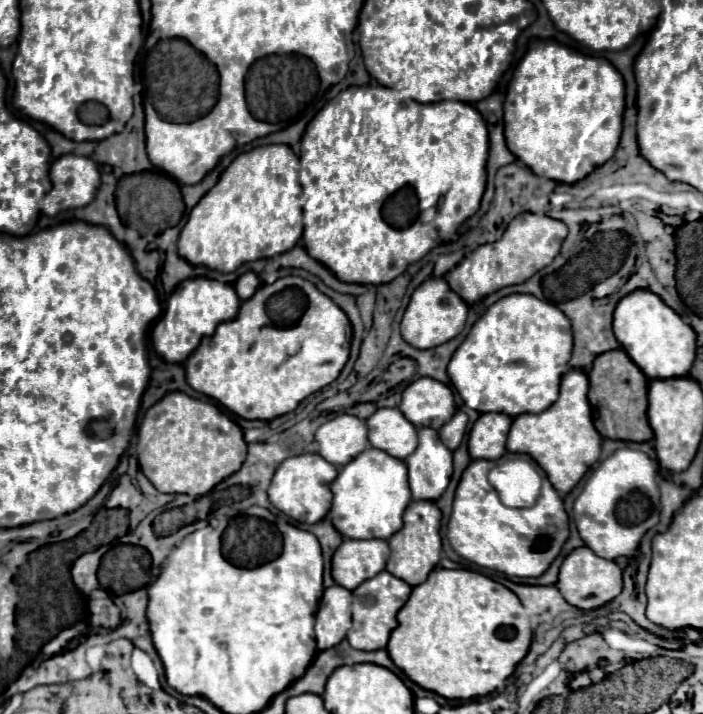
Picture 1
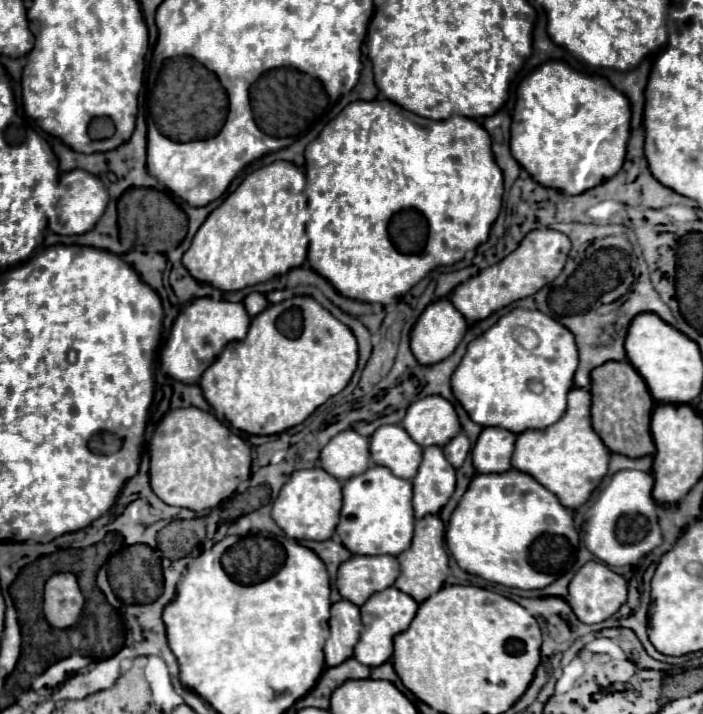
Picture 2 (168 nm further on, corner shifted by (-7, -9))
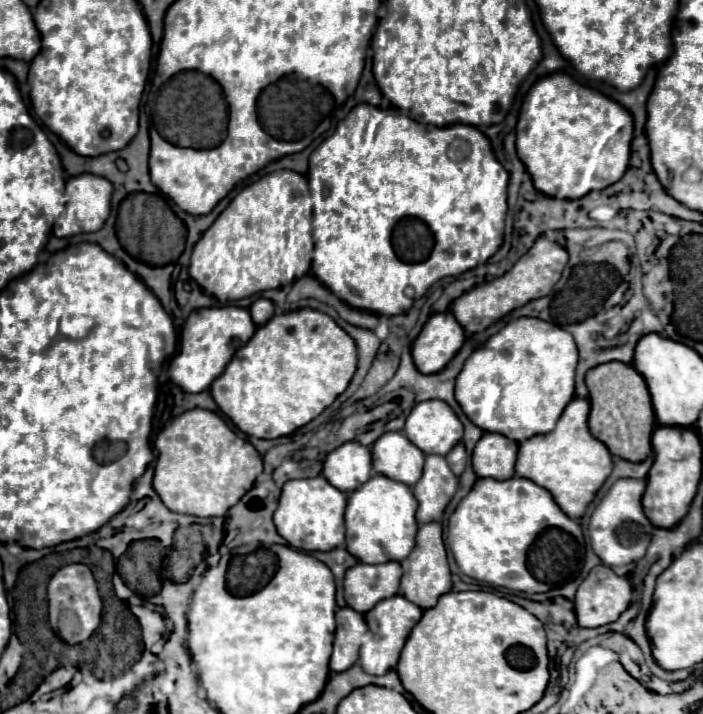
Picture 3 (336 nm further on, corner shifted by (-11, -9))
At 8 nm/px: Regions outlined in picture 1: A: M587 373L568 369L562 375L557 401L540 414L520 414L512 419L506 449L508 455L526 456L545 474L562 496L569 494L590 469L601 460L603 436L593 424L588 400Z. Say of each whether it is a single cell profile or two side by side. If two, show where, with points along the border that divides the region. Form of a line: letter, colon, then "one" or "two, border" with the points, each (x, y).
A: one

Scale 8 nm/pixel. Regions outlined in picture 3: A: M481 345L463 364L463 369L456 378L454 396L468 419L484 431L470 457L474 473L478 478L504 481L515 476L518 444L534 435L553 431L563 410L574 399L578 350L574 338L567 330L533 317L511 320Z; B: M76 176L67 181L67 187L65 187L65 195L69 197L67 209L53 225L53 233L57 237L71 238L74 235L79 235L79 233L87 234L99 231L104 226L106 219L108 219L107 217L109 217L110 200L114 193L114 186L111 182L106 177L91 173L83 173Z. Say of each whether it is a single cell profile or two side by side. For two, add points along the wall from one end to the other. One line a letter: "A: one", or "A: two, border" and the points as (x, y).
A: two, border (484, 432), (502, 433), (517, 444)
B: one

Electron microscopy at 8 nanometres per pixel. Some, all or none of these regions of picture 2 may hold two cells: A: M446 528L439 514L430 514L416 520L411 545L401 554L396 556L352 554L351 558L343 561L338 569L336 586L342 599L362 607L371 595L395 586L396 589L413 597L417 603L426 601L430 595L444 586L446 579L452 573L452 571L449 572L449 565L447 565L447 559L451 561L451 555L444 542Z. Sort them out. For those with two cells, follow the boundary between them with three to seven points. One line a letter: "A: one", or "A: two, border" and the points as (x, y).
A: two, border (396, 556), (399, 574), (393, 583), (394, 585)

